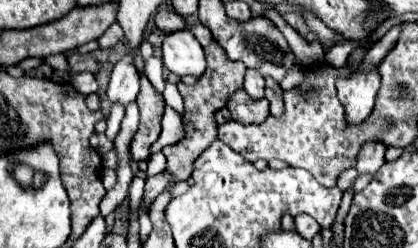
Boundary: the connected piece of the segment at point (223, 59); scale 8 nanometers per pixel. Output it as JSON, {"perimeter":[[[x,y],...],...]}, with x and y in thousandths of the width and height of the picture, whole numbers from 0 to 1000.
{"perimeter":[[[502,169],[488,194],[493,250],[493,282],[478,323],[464,347],[445,347],[445,339],[426,339],[426,363],[440,395],[440,468],[435,468],[435,500],[440,500],[440,565],[431,565],[426,581],[411,589],[392,589],[392,621],[397,621],[397,685],[421,710],[421,734],[445,726],[459,702],[459,661],[464,645],[522,556],[522,500],[512,460],[526,435],[541,435],[545,395],[555,387],[555,371],[579,363],[584,347],[584,290],[589,266],[579,250],[555,250],[545,242],[545,226],[536,218],[536,202],[517,177]]]}

